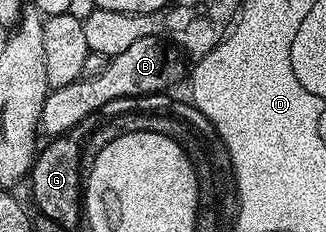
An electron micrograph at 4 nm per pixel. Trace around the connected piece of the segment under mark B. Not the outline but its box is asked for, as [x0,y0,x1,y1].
[41,36,184,138]

